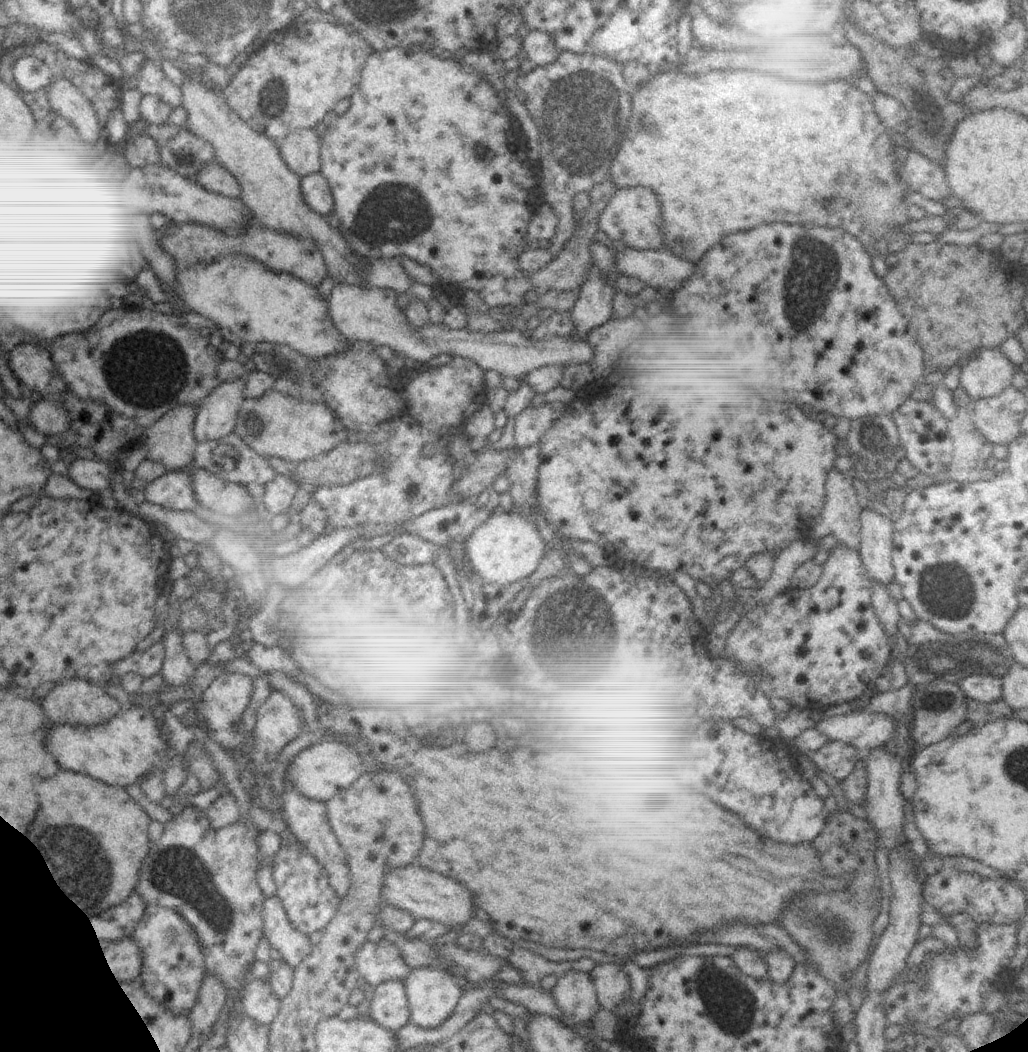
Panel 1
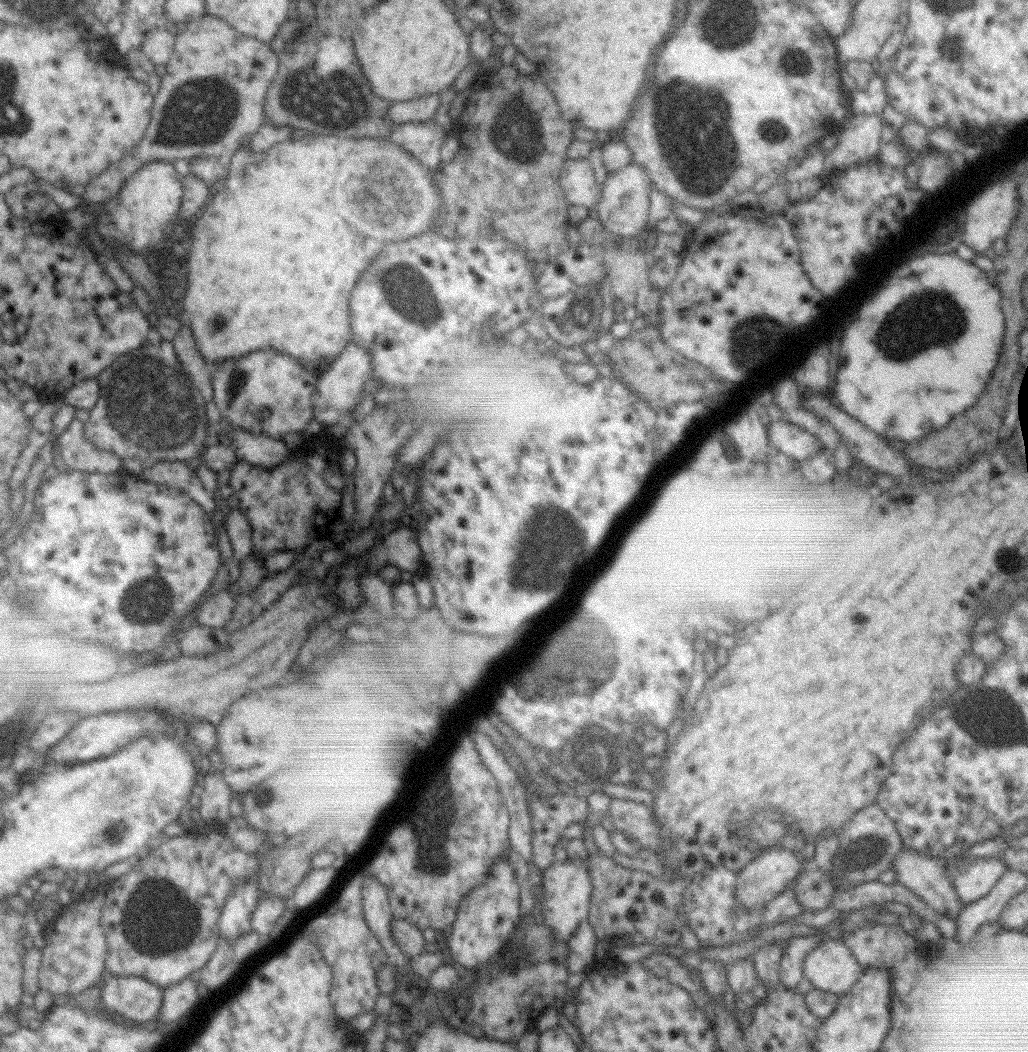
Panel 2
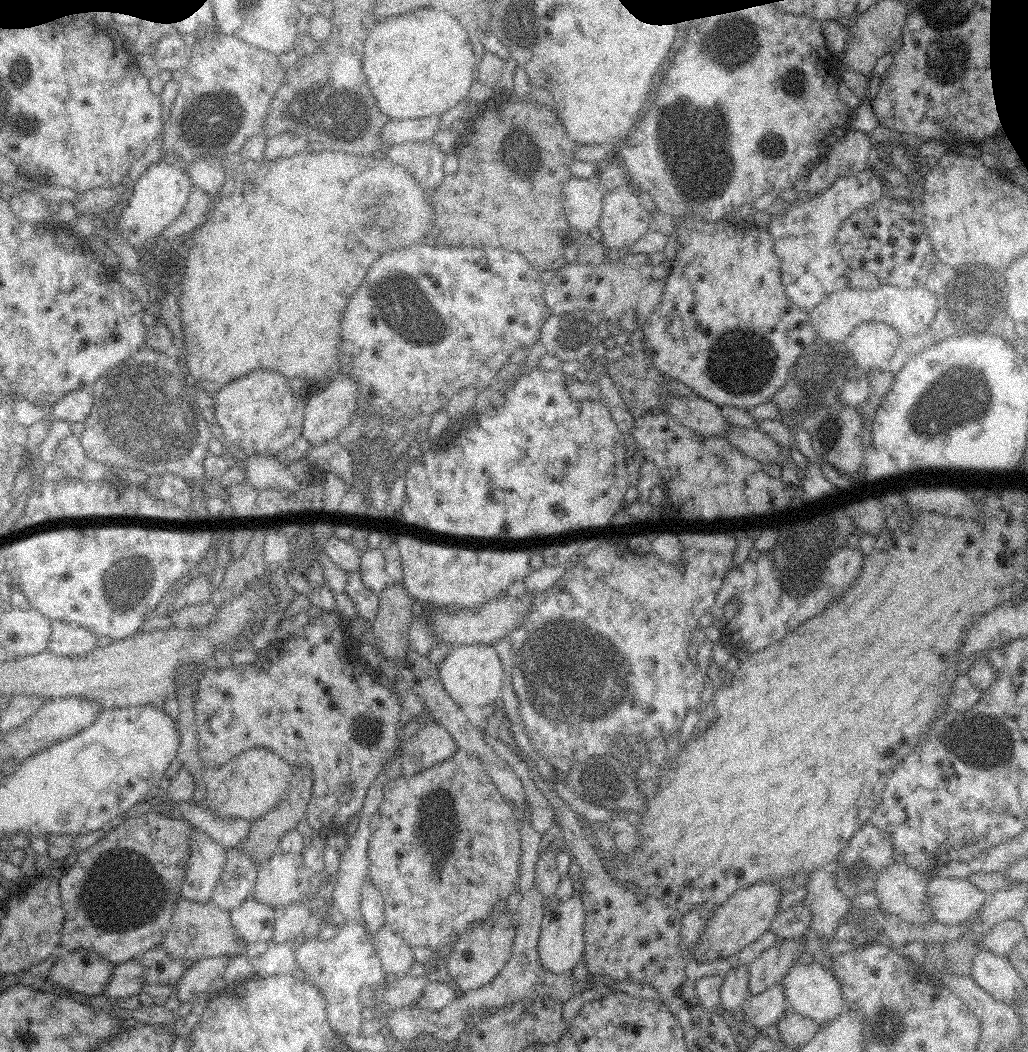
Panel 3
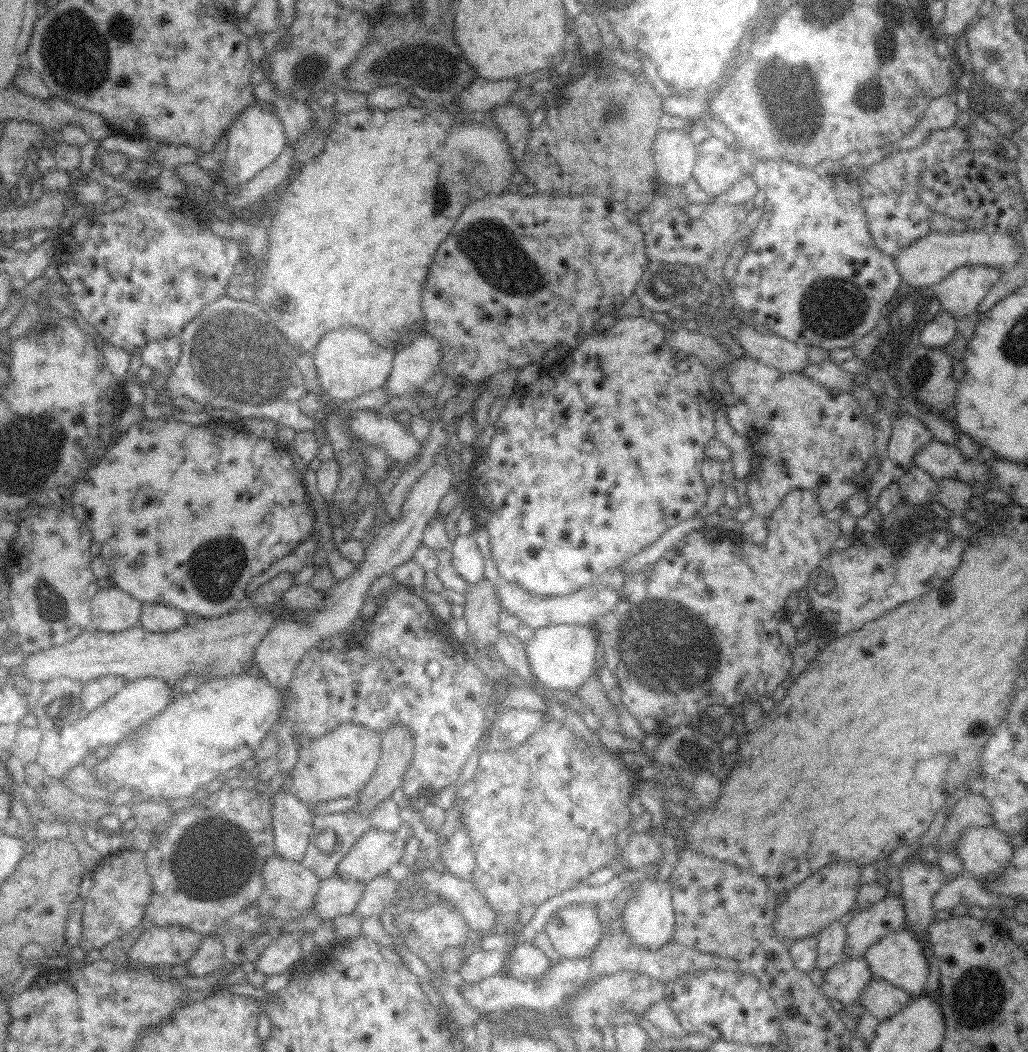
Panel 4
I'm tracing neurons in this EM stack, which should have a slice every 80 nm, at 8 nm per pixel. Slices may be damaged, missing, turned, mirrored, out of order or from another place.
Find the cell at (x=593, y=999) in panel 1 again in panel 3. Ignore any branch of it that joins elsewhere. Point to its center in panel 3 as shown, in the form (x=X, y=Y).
(x=901, y=890)

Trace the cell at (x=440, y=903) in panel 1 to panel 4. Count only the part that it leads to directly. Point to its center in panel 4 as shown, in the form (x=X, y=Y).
(x=824, y=898)

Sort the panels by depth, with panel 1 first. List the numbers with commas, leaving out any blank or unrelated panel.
1, 4, 3, 2

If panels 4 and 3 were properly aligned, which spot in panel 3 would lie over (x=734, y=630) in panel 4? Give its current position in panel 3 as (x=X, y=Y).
(x=643, y=654)

